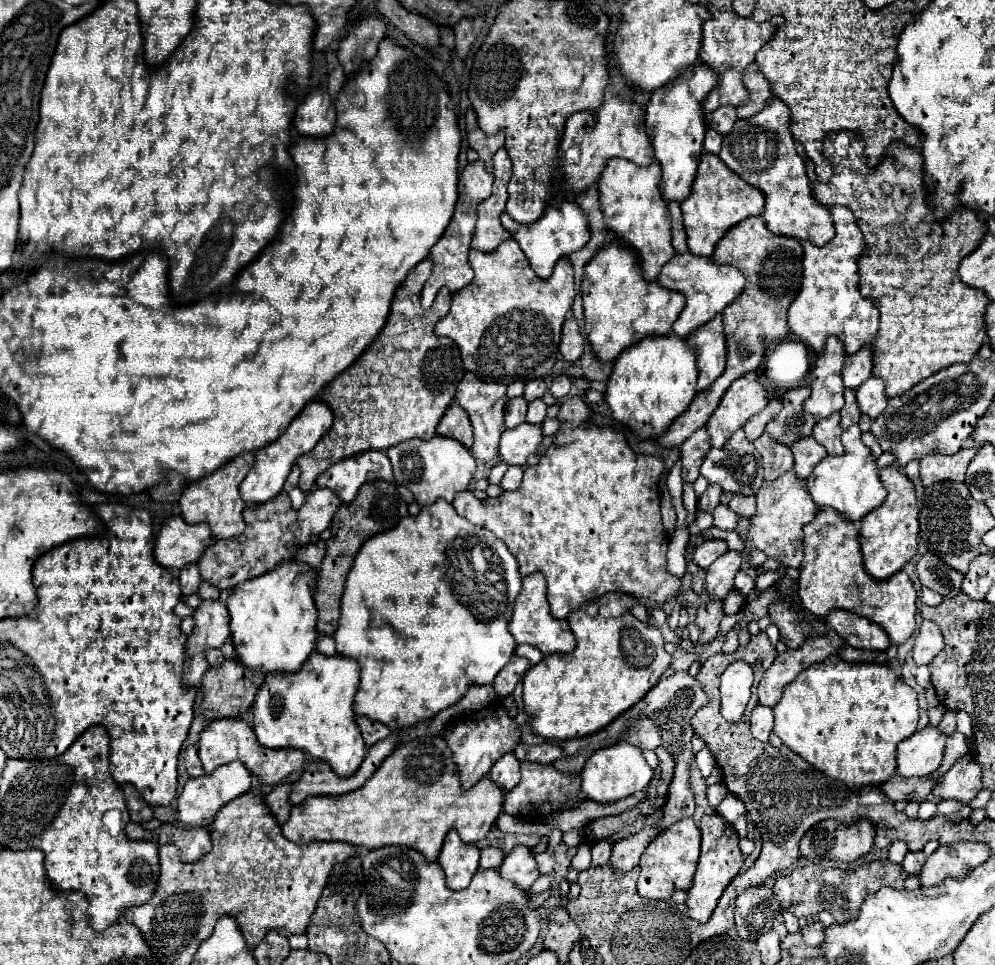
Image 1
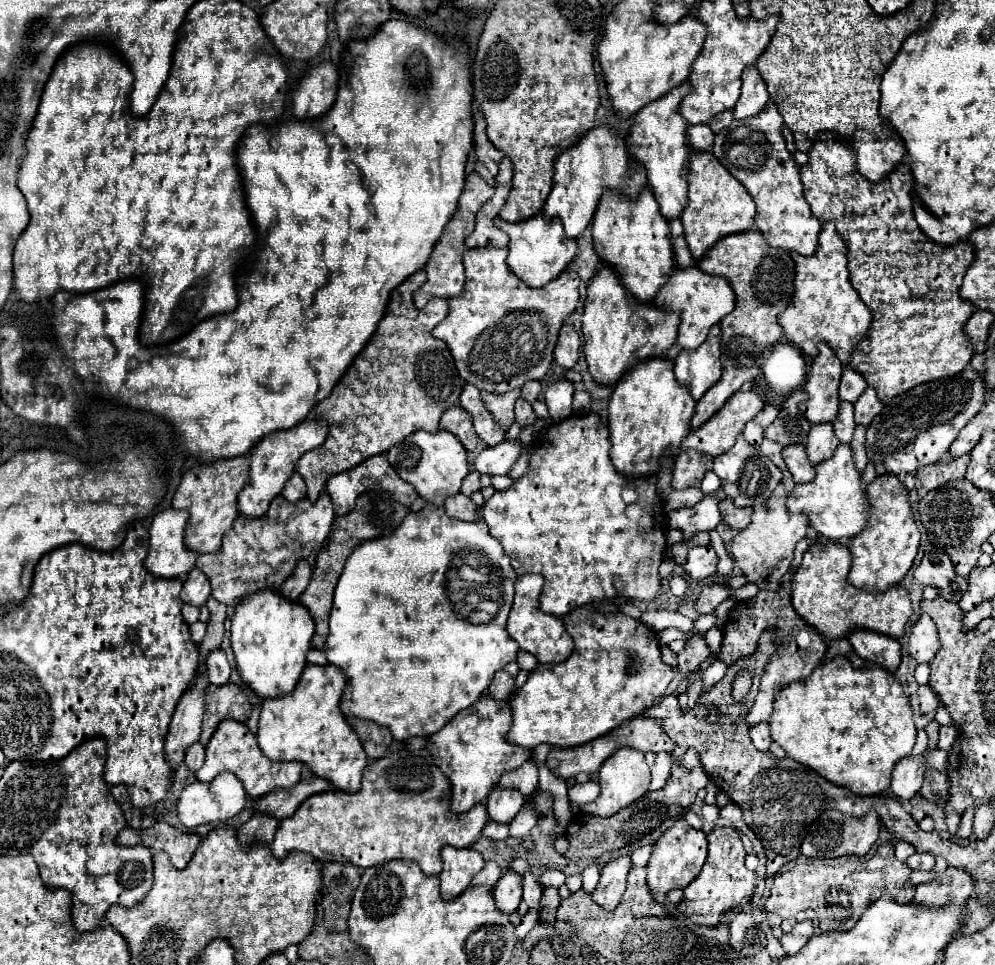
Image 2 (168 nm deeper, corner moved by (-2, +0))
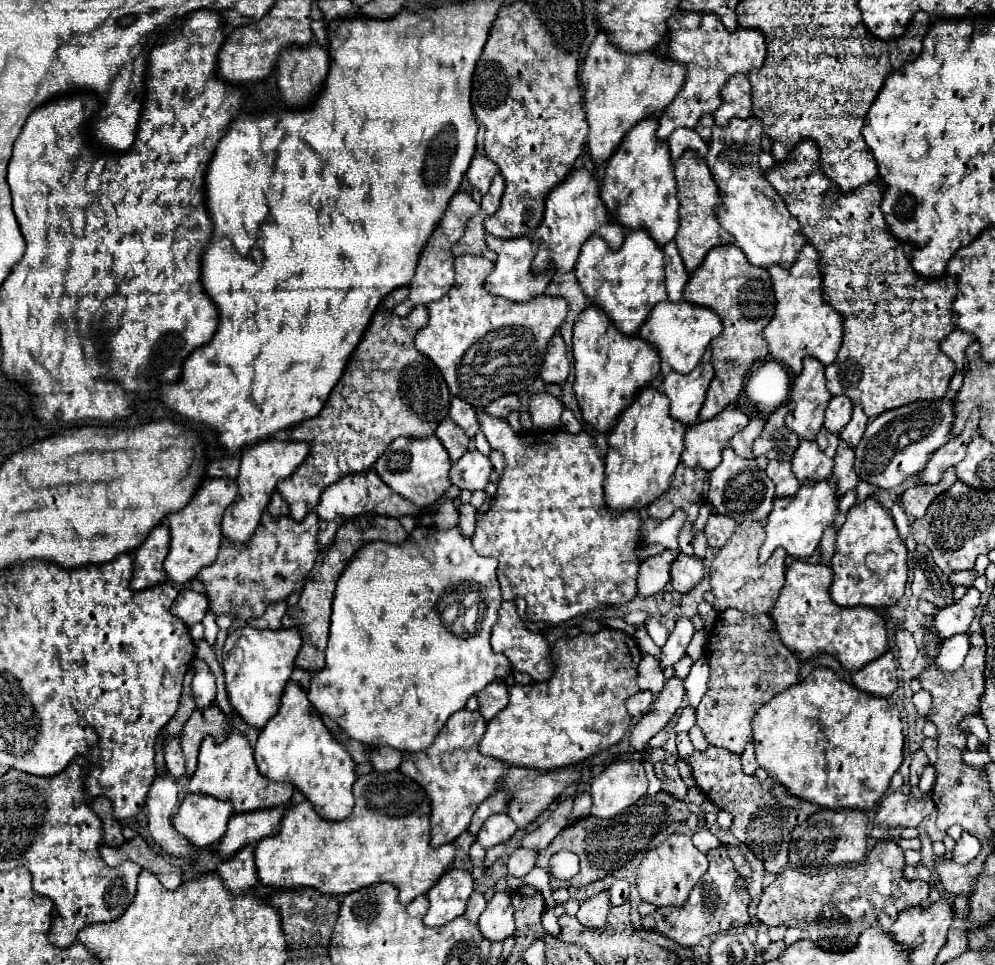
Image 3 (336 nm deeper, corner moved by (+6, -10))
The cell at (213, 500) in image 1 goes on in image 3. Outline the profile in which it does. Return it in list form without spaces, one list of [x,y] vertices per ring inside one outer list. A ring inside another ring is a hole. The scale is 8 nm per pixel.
[[[205,478],[191,502],[183,510],[169,514],[165,522],[171,530],[171,548],[165,558],[165,572],[171,582],[191,582],[203,566],[217,558],[221,546],[221,518],[225,508],[235,500],[237,490],[239,488],[233,478]]]

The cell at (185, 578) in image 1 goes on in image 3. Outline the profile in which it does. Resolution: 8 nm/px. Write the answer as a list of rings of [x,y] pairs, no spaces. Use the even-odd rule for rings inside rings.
[[[183,588],[171,606],[171,614],[183,620],[187,626],[191,626],[203,620],[207,608],[209,608],[209,602],[203,594],[193,592],[191,588]]]

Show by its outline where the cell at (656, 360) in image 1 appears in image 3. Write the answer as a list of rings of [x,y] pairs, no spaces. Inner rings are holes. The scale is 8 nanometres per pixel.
[[[643,388],[635,402],[619,416],[617,426],[611,430],[611,434],[607,436],[609,442],[609,450],[605,456],[605,504],[611,510],[639,510],[649,506],[651,502],[655,502],[665,490],[669,490],[671,486],[671,478],[673,472],[681,460],[683,454],[683,438],[685,438],[685,426],[677,420],[671,418],[669,414],[669,398],[665,398],[663,392],[653,390],[653,388]]]

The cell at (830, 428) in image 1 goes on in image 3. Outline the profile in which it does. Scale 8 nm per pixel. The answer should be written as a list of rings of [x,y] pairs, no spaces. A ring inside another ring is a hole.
[[[801,440],[797,452],[791,458],[791,470],[799,482],[821,482],[831,478],[833,460],[827,458],[815,442]]]

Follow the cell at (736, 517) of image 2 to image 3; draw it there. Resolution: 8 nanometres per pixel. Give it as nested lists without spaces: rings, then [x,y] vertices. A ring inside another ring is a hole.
[[[713,514],[709,516],[707,524],[705,524],[705,536],[707,536],[707,544],[711,548],[721,548],[733,534],[737,522],[733,518],[727,518],[727,516],[719,516],[719,514]]]

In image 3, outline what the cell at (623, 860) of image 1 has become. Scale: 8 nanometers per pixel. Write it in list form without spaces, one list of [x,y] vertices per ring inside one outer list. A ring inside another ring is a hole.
[[[601,892],[601,894],[581,902],[577,918],[587,928],[601,928],[601,926],[605,926],[605,918],[607,918],[609,908],[611,908],[609,892]]]

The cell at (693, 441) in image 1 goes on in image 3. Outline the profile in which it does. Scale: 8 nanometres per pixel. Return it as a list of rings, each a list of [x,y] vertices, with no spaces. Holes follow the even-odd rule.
[[[679,464],[673,474],[671,488],[647,508],[647,514],[655,522],[663,522],[671,518],[675,510],[685,510],[687,520],[693,522],[699,514],[699,508],[707,504],[707,490],[709,474],[705,470]]]

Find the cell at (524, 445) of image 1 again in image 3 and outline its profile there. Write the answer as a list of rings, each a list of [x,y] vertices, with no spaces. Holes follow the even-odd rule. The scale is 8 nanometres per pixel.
[[[479,450],[465,452],[457,462],[453,462],[449,470],[449,480],[457,488],[467,488],[467,490],[485,490],[489,484],[489,472],[491,472],[491,462],[485,454]]]

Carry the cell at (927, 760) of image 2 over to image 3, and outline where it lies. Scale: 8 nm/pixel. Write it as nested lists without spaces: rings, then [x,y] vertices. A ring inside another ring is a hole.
[[[932,793],[925,794],[921,799],[915,799],[907,794],[887,794],[875,814],[873,824],[883,828],[903,826],[903,828],[917,828],[921,820],[936,810],[932,800]]]

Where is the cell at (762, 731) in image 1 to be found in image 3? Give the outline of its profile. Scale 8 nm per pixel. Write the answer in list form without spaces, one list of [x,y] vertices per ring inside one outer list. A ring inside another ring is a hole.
[[[753,742],[747,744],[745,752],[741,754],[741,762],[743,762],[743,770],[745,770],[747,776],[753,776],[755,770],[759,768],[759,766],[757,766],[757,760],[755,760],[755,746],[753,746]]]

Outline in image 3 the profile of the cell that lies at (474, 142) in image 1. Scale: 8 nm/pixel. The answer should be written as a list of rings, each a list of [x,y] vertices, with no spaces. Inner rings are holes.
[[[481,126],[481,128],[479,128],[479,134],[477,134],[477,152],[475,152],[475,156],[473,156],[473,160],[471,160],[471,166],[469,166],[469,170],[467,170],[469,184],[471,184],[473,188],[477,188],[481,194],[485,194],[485,192],[489,190],[493,176],[499,172],[497,164],[493,164],[493,162],[487,158],[485,150],[483,150],[483,136],[485,136],[485,128]]]

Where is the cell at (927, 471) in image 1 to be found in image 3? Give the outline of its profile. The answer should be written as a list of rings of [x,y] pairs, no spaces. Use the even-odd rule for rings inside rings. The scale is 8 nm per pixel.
[[[955,468],[945,470],[945,474],[941,474],[941,480],[933,486],[911,486],[901,494],[901,506],[907,514],[911,514],[913,518],[923,518],[929,504],[933,502],[935,496],[939,496],[943,490],[947,490],[949,486],[953,486],[953,482],[957,480],[955,476]]]

